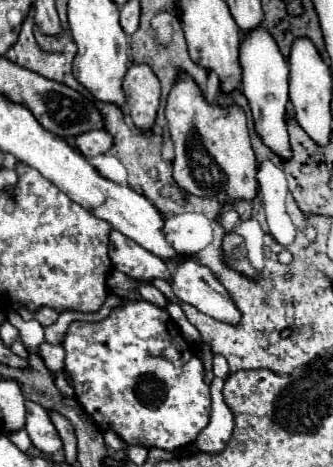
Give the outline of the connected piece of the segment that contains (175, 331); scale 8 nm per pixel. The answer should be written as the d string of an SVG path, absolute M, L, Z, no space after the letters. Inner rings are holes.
M125 300L121 308L115 308L103 322L91 324L91 322L73 322L65 334L63 340L63 348L67 352L65 356L65 368L71 374L73 382L75 382L75 398L79 400L79 404L83 406L83 410L93 418L93 422L101 428L101 430L113 430L117 436L121 436L129 446L145 446L145 448L163 448L163 450L179 450L191 442L197 440L197 436L201 434L201 430L209 424L209 412L211 412L211 394L209 394L209 386L205 384L205 370L201 360L195 356L193 348L183 340L179 326L175 326L175 322L171 320L171 316L167 314L167 310L161 310L157 306L153 306L151 302L131 302Z

